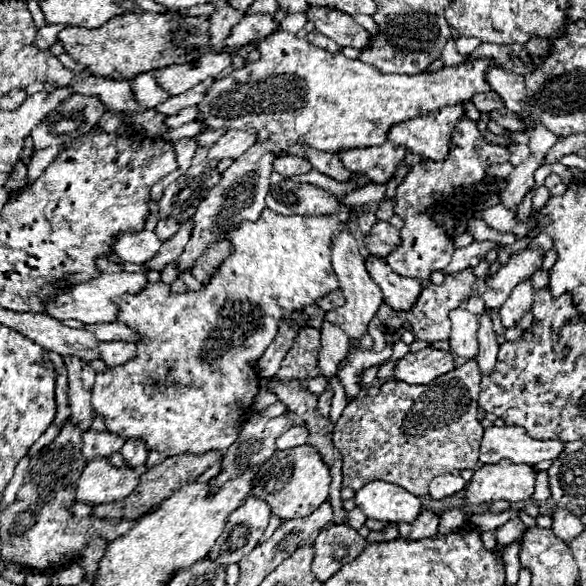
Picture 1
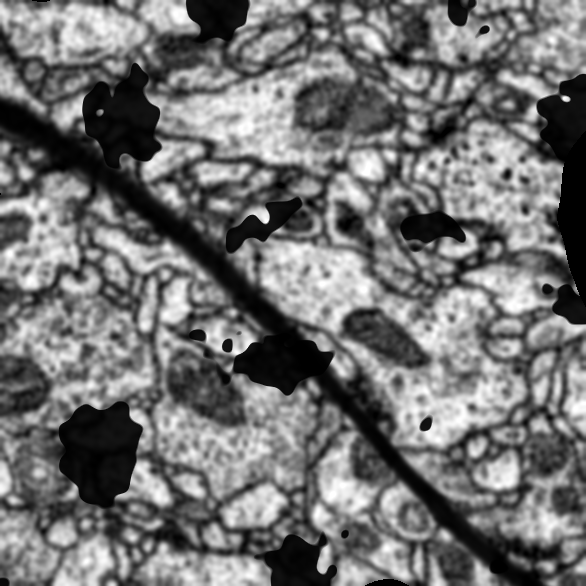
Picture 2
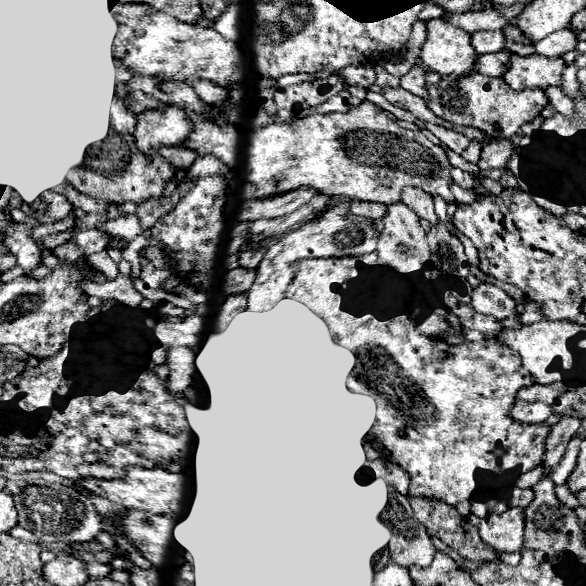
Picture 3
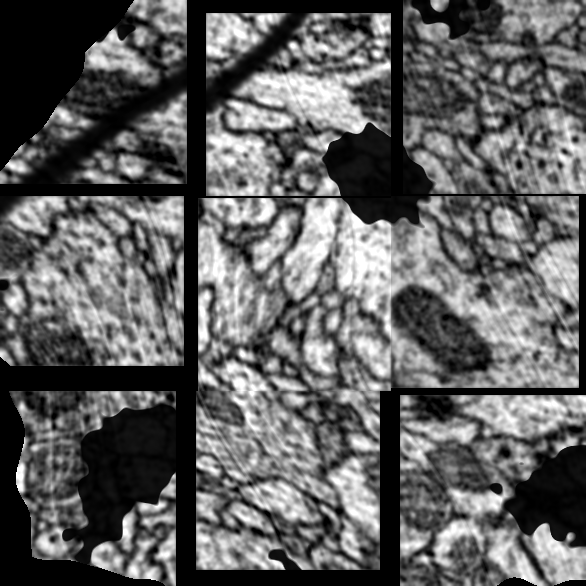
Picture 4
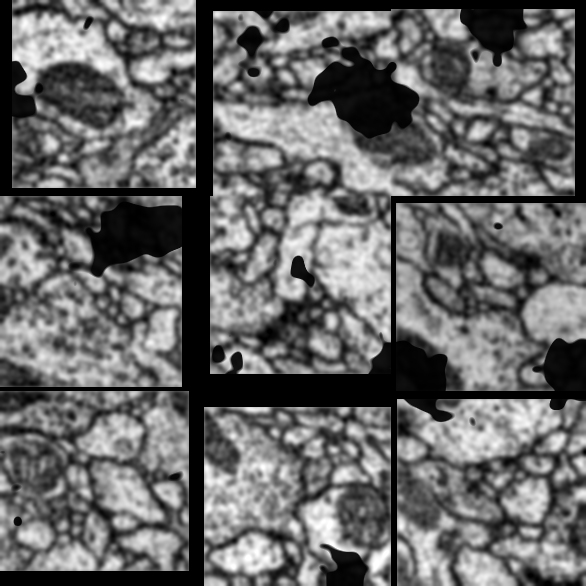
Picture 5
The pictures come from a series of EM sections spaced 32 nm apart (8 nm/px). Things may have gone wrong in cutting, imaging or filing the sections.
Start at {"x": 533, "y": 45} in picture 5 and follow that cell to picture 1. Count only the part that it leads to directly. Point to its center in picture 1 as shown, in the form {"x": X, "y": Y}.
{"x": 90, "y": 9}

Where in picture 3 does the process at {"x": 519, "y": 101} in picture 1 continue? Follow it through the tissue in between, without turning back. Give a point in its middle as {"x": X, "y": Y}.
{"x": 154, "y": 128}

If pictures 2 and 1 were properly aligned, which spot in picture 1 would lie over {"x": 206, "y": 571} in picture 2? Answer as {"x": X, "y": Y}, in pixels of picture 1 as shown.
{"x": 431, "y": 561}

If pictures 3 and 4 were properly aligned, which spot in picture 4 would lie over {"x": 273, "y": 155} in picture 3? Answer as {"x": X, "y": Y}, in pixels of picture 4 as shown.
{"x": 303, "y": 97}

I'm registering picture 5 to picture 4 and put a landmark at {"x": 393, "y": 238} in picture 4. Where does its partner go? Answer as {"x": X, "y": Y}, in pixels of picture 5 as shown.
{"x": 381, "y": 263}

